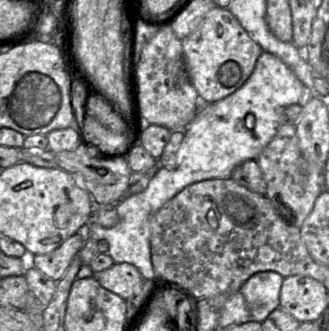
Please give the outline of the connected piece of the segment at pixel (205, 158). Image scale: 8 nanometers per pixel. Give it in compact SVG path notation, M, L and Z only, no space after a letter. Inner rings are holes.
M262 52L257 59L254 70L248 80L234 93L224 99L204 104L200 100L200 109L188 127L184 130L184 139L177 152L177 168L166 169L159 165L159 170L150 180L147 188L132 195L116 205L118 222L112 228L104 228L98 223L85 224L78 232L84 231L84 240L106 240L109 244L108 254L114 263L130 263L137 267L144 280L152 280L151 285L159 284L151 259L150 247L150 216L154 215L167 201L172 199L186 186L211 179L227 179L233 170L247 160L256 160L275 136L284 121L284 109L298 104L304 86L292 70L278 57Z

